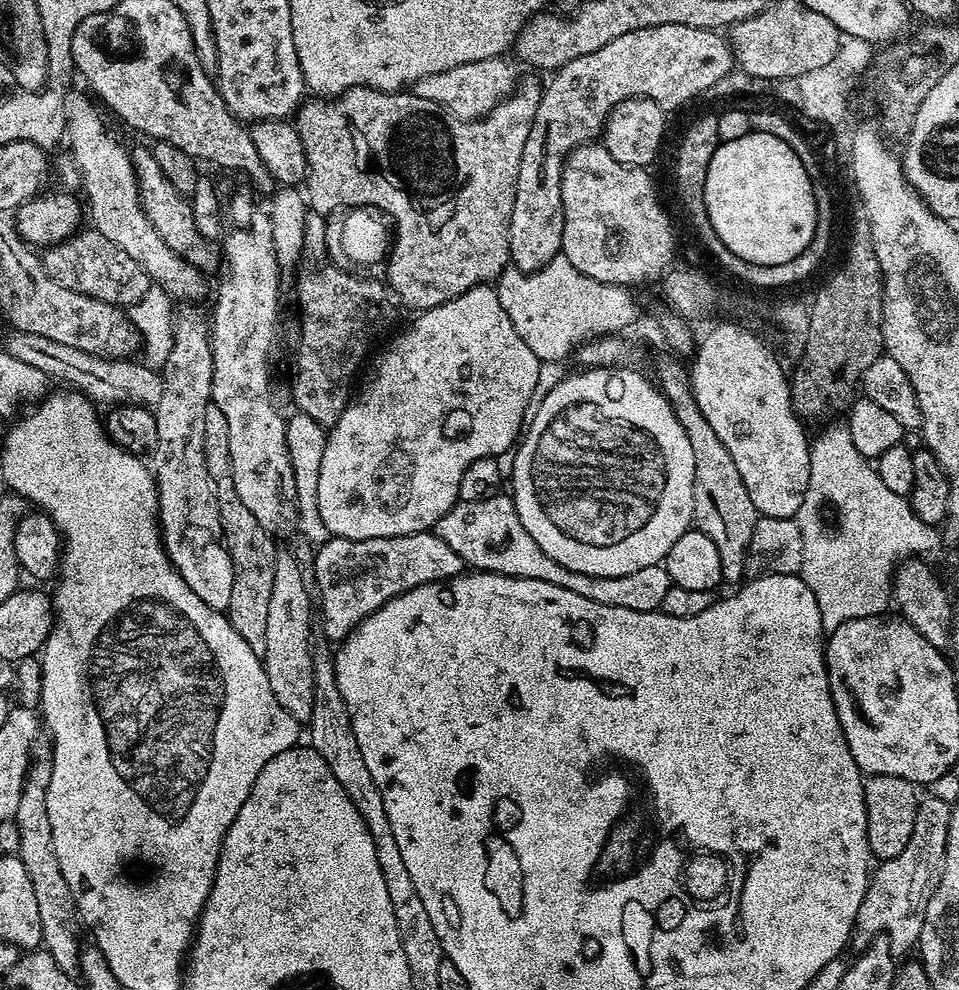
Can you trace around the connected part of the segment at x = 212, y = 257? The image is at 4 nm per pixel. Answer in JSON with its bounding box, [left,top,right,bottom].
[131,146,221,274]

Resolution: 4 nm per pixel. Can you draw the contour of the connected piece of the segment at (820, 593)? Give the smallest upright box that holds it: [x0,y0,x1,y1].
[794,422,942,633]

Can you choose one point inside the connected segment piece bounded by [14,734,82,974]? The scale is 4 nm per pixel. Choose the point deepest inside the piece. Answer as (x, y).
(56, 906)

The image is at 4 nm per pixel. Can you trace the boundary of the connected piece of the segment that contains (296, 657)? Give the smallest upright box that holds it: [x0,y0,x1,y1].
[262,551,314,722]

